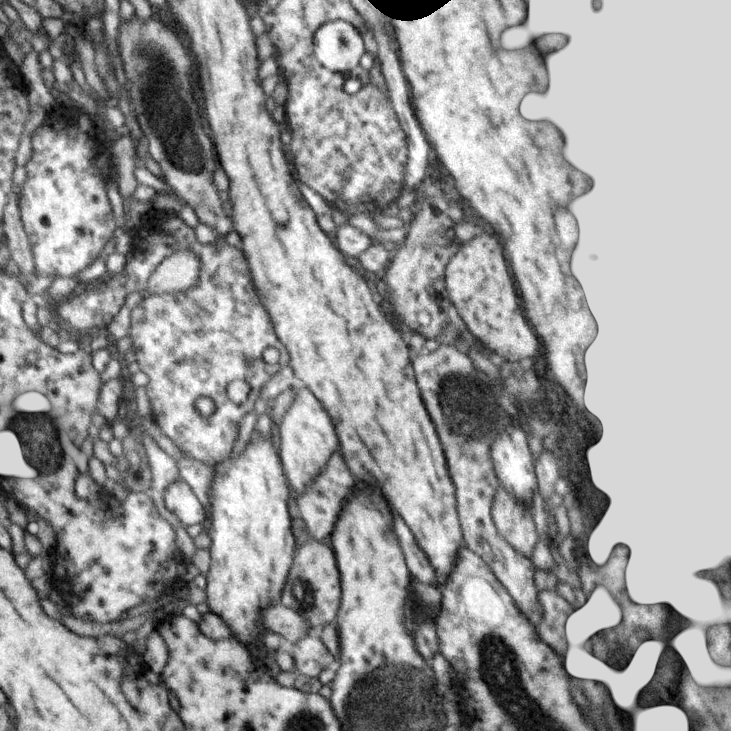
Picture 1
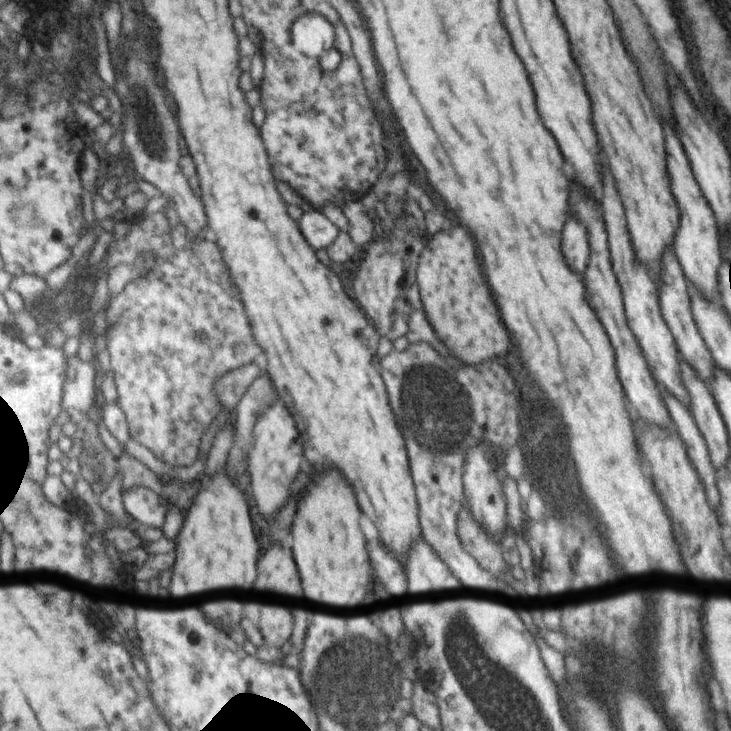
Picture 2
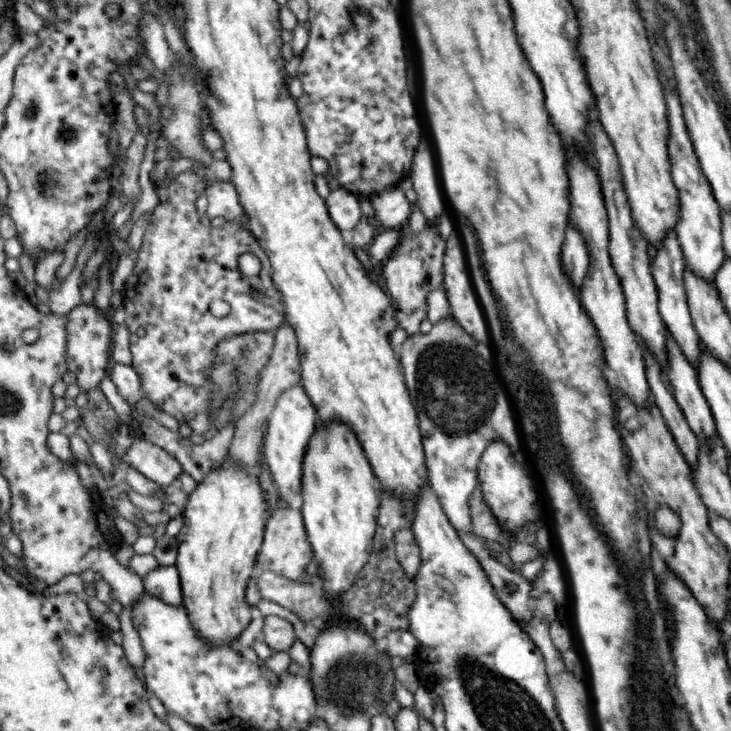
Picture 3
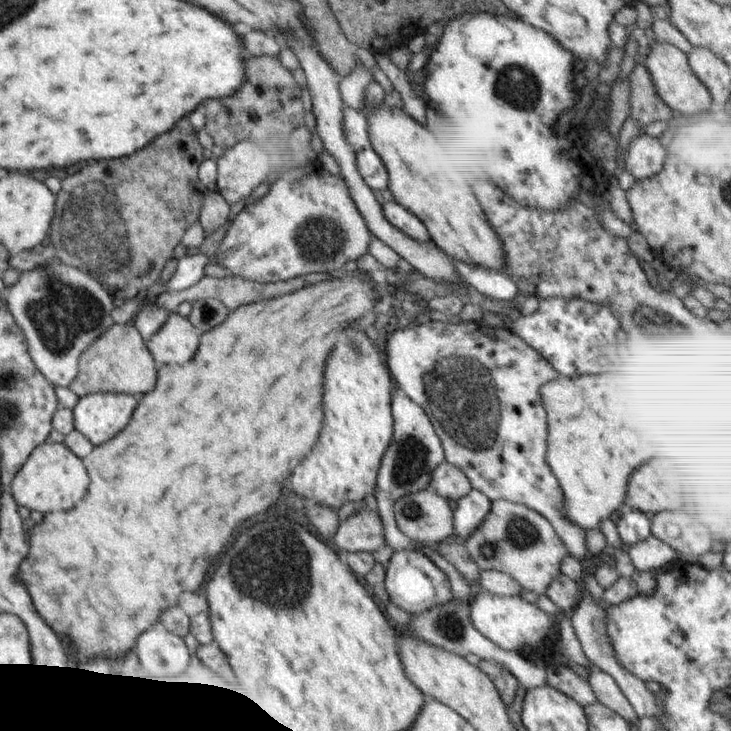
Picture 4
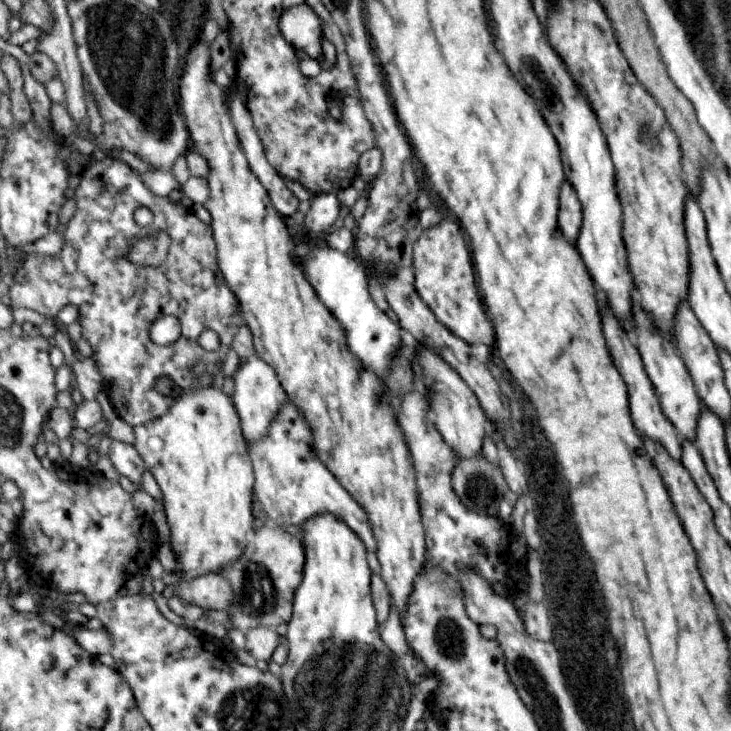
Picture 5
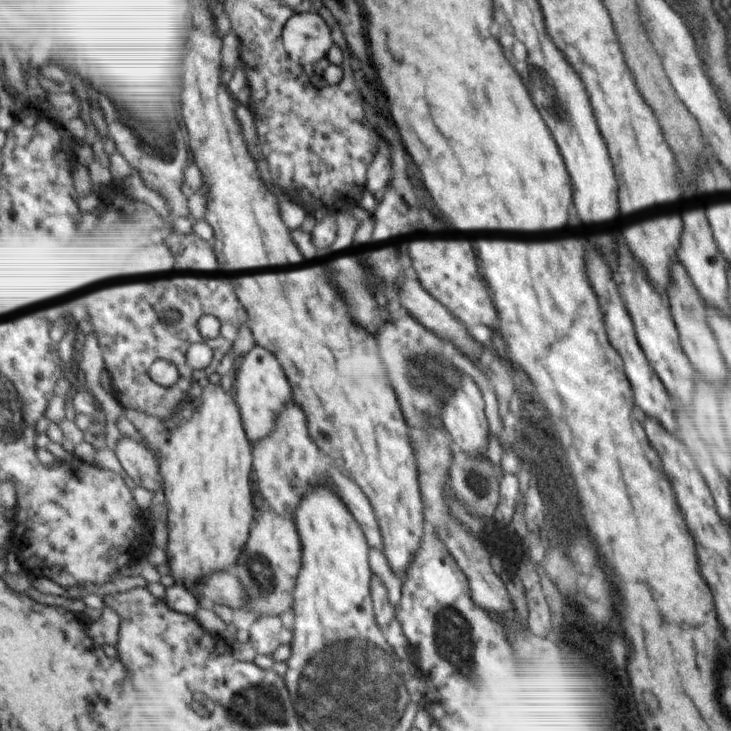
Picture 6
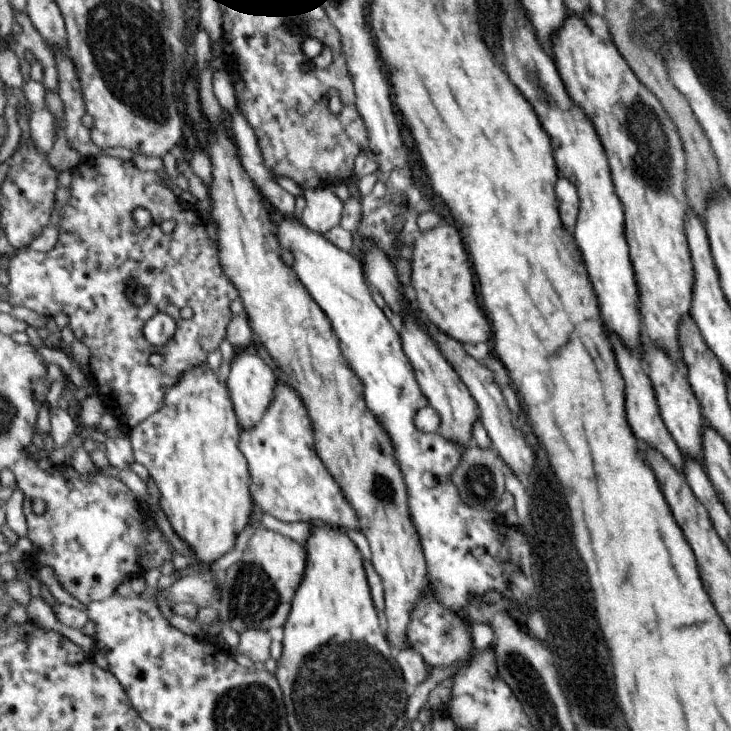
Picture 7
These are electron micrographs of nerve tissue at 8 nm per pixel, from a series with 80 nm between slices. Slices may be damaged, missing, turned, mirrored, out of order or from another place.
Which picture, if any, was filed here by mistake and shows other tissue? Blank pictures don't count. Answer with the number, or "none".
4

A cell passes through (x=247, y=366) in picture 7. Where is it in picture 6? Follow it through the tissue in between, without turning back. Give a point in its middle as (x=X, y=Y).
(x=262, y=392)

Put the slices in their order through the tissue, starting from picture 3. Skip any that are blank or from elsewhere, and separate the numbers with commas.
3, 2, 1, 6, 5, 7

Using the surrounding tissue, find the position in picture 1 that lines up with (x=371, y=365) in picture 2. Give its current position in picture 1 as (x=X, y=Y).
(x=406, y=369)

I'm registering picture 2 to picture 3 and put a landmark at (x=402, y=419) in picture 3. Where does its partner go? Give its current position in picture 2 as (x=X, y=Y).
(x=389, y=445)

